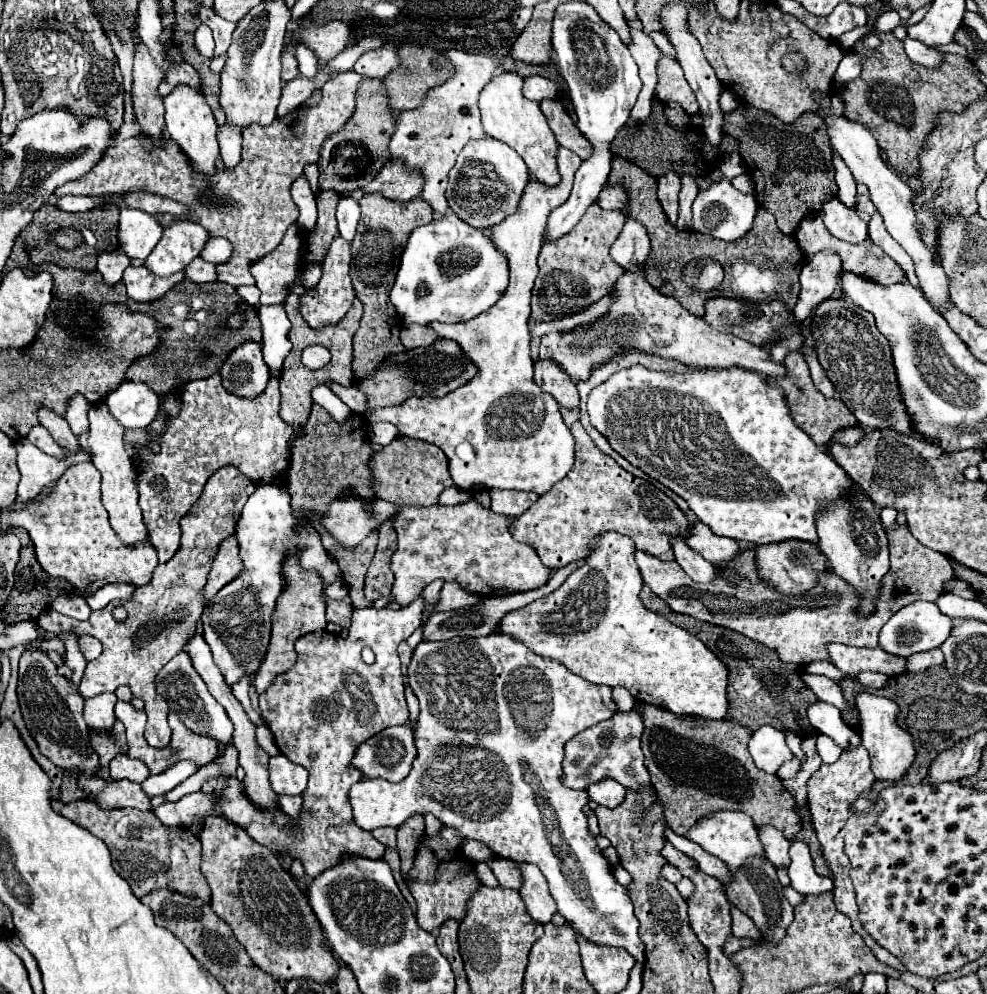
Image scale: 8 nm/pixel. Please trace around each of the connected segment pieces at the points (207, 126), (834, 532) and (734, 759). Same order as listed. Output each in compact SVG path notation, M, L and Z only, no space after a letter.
M177 85L165 99L165 125L173 141L183 149L183 153L193 161L193 167L201 173L215 173L217 159L219 159L219 145L217 145L217 123L211 113L211 107L207 107L207 101L203 99L203 93L199 89L193 89L189 85Z
M861 491L837 499L827 511L817 515L819 549L827 555L831 571L845 579L859 597L857 615L869 617L875 611L875 603L881 591L883 575L889 571L889 547L879 519L877 505Z
M641 703L641 709L645 713L645 731L641 739L641 749L645 755L645 767L651 773L651 783L661 797L665 805L665 817L669 827L677 835L687 835L689 829L699 823L699 819L705 819L717 811L743 811L747 813L755 827L761 829L763 825L771 825L779 829L789 843L795 841L797 833L801 831L801 817L795 811L795 799L791 793L787 793L781 787L781 781L777 775L769 775L765 771L759 771L747 751L747 743L751 733L729 721L711 721L701 717L677 717L661 707L645 705Z

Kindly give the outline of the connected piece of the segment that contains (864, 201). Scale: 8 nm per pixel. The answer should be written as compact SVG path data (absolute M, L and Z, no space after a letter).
M857 183L857 203L855 203L855 211L857 213L867 213L867 215L875 215L877 207L871 203L871 195L867 191L867 187Z

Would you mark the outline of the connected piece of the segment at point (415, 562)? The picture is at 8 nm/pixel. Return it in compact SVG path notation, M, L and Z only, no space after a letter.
M475 499L453 507L397 507L393 527L399 545L391 559L391 571L395 573L395 585L391 589L393 601L401 607L409 605L421 595L427 583L439 577L445 581L459 581L463 589L483 597L509 595L545 585L545 565L537 551L527 543L515 541L509 525L511 517L493 513Z

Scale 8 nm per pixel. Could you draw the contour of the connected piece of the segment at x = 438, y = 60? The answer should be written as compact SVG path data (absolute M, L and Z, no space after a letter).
M403 45L399 49L399 59L401 59L401 65L391 71L391 75L387 75L383 79L385 83L385 89L387 89L387 99L389 99L389 107L393 111L403 111L403 109L413 109L421 103L423 95L427 89L435 87L435 85L441 85L453 71L451 63L447 61L447 57L431 47L419 47L419 45Z

